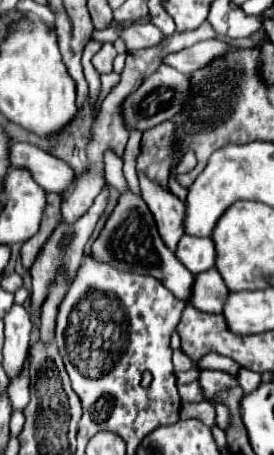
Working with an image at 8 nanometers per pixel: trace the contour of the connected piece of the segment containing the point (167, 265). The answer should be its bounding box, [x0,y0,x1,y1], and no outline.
[91,189,193,301]

